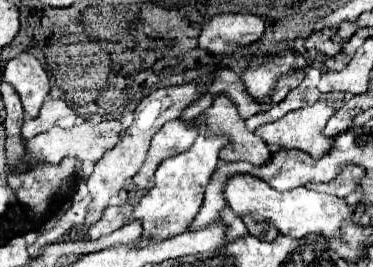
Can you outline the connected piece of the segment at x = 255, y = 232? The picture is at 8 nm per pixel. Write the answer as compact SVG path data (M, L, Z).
M242 216L242 220L244 220L244 224L246 224L246 228L248 228L248 232L252 234L252 236L256 236L256 238L262 238L262 240L274 240L276 236L278 236L278 230L274 230L274 226L272 224L266 224L266 222L258 222L258 220L254 220L252 216Z

